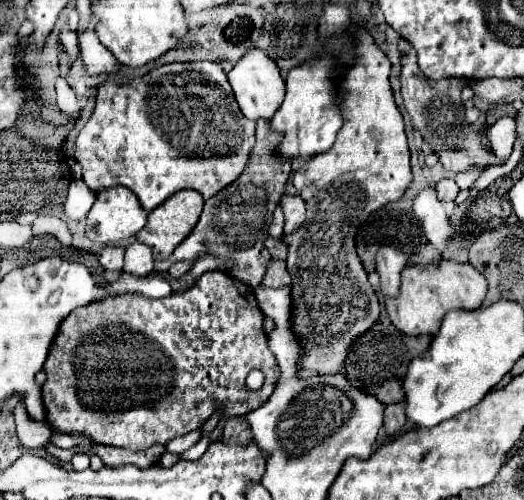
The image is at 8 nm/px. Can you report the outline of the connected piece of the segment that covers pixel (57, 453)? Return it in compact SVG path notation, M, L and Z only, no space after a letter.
M46 443L44 445L44 449L50 453L50 455L54 455L56 459L60 459L60 461L64 461L64 463L68 463L76 453L80 453L78 449L60 449L60 447L56 447L56 445L52 445L52 443Z

